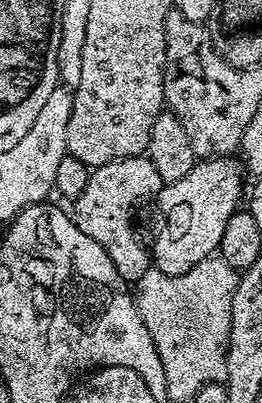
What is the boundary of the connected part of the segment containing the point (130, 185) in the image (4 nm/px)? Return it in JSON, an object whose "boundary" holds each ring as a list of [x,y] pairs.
{"boundary":[[[147,155],[127,157],[95,166],[89,172],[86,191],[82,191],[71,206],[70,216],[78,231],[82,231],[82,235],[90,235],[90,239],[94,239],[94,243],[98,243],[98,247],[110,255],[110,263],[114,263],[118,275],[122,275],[126,282],[138,283],[150,268],[149,250],[132,230],[132,212],[139,201],[147,197],[155,198],[164,186],[164,181],[158,171],[154,171],[154,163]]]}

